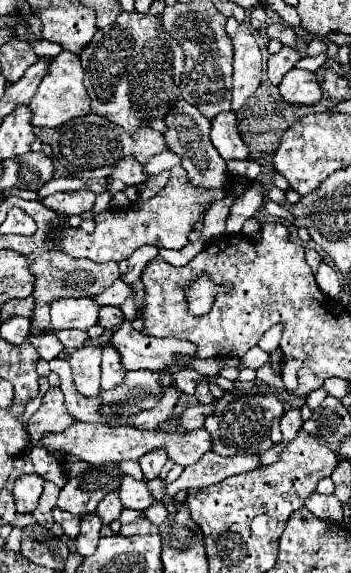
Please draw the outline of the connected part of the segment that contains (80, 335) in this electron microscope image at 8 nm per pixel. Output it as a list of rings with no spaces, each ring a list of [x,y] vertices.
[[[70,328],[70,330],[60,330],[56,332],[56,338],[62,342],[64,348],[68,350],[74,350],[74,348],[80,348],[88,342],[88,334],[84,330],[76,330],[76,328]]]

